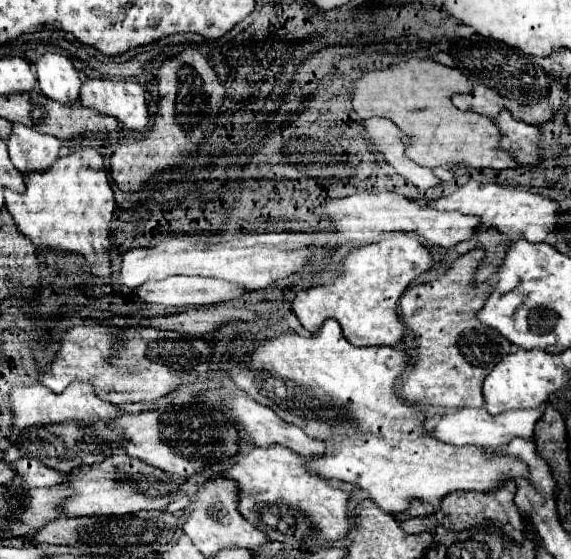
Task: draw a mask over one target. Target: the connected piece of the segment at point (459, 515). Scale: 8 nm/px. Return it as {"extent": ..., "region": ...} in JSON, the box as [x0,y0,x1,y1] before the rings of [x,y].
{"extent":[402,480,524,542],"region":[[[514,480],[504,482],[502,486],[498,486],[496,490],[488,492],[488,494],[478,494],[478,492],[454,492],[448,494],[448,498],[442,498],[442,502],[436,506],[434,512],[426,514],[426,516],[416,516],[416,518],[406,518],[402,522],[402,530],[406,530],[408,534],[414,532],[434,532],[434,528],[438,524],[450,528],[450,530],[466,530],[466,526],[480,526],[482,522],[492,522],[496,526],[500,526],[510,538],[514,538],[516,542],[522,542],[522,530],[524,530],[524,520],[518,514],[516,506],[514,506],[514,494],[516,494],[516,484]]]}

